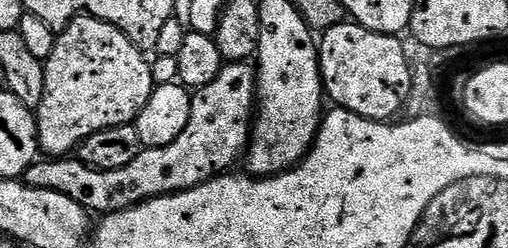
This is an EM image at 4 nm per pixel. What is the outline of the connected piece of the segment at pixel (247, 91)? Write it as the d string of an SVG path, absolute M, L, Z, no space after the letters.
M230 62L221 68L218 76L192 95L190 124L182 128L182 136L174 144L162 148L141 150L130 164L123 168L99 170L90 168L76 156L55 160L37 160L32 163L22 180L27 186L48 188L70 196L93 215L103 216L161 198L190 188L198 188L211 178L221 177L241 161L252 136L254 107L258 102L255 65L248 62Z

